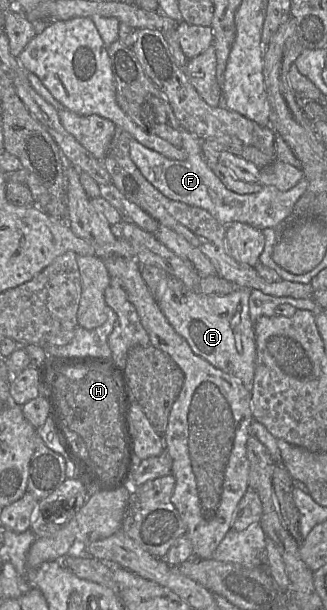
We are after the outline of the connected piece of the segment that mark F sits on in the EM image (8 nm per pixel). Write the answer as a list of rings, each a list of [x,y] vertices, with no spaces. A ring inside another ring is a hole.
[[[182,127],[181,137],[181,148],[187,154],[187,158],[184,161],[166,158],[156,151],[146,148],[134,139],[131,140],[129,145],[130,158],[141,174],[167,198],[208,211],[224,227],[234,222],[241,222],[261,230],[265,236],[265,245],[259,257],[259,262],[275,270],[282,280],[293,282],[295,277],[308,275],[310,272],[301,275],[289,273],[272,259],[273,249],[277,243],[277,231],[275,228],[291,214],[295,203],[305,192],[307,188],[305,177],[287,191],[280,191],[275,186],[263,186],[257,193],[237,194],[227,189],[209,167],[202,154],[202,141]]]

